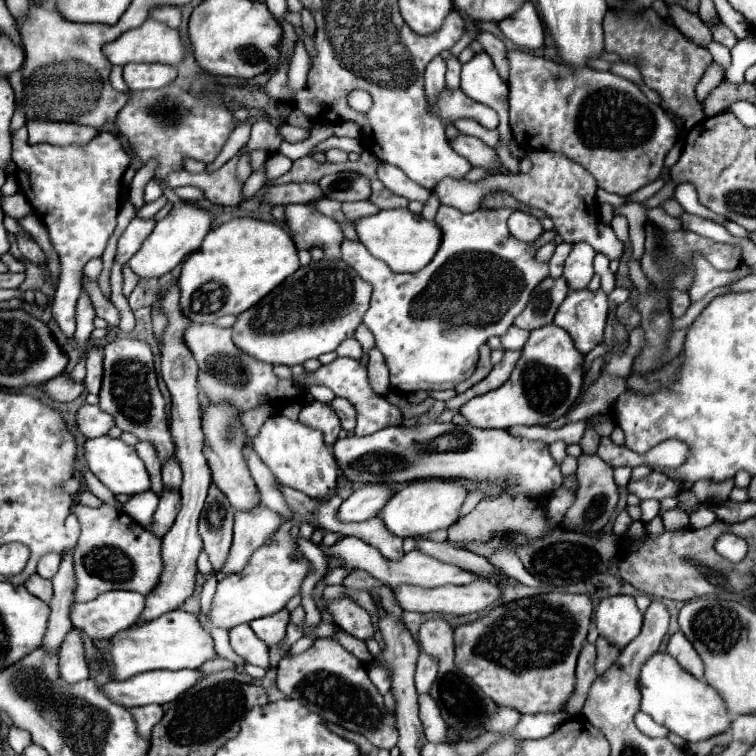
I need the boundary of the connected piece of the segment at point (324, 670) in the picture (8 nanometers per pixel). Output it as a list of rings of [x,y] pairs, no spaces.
[[[316,640],[312,648],[298,656],[284,656],[278,664],[276,686],[284,696],[302,702],[324,720],[362,734],[376,748],[392,750],[398,744],[394,712],[388,712],[378,688],[370,682],[364,664],[344,650],[336,640]]]

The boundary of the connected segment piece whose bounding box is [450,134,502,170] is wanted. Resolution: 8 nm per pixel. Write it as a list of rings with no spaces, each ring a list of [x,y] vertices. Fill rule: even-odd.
[[[456,136],[450,140],[450,146],[464,158],[468,158],[468,162],[472,166],[482,166],[488,170],[502,170],[502,164],[496,156],[496,152],[492,148],[488,148],[482,140],[474,138],[474,136]]]

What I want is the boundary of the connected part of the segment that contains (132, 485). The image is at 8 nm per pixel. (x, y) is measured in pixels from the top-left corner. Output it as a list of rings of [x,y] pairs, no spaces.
[[[92,438],[84,444],[84,458],[88,462],[90,472],[112,492],[112,494],[136,494],[150,490],[150,476],[146,472],[144,462],[138,458],[136,450],[124,444],[120,438]]]

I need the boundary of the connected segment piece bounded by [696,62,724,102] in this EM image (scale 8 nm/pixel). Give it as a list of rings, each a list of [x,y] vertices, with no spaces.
[[[710,62],[710,64],[708,64],[708,68],[704,70],[704,76],[700,78],[700,82],[698,82],[698,86],[696,86],[696,96],[698,96],[700,102],[704,102],[704,98],[710,94],[710,90],[720,84],[722,74],[724,74],[724,72],[722,72],[720,64],[716,64],[716,62]]]

